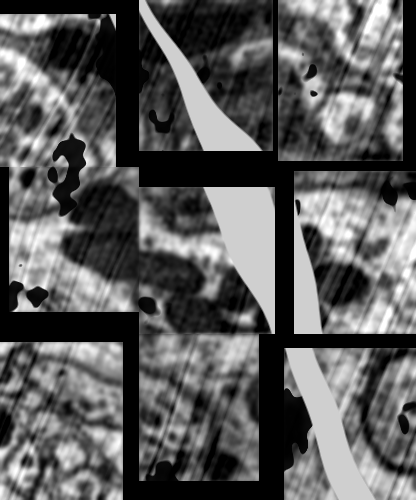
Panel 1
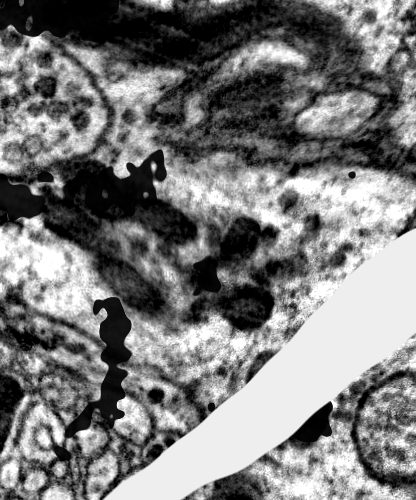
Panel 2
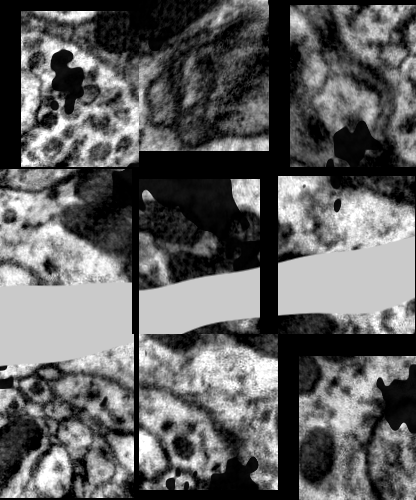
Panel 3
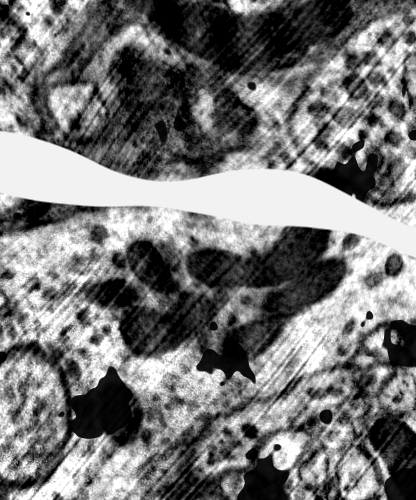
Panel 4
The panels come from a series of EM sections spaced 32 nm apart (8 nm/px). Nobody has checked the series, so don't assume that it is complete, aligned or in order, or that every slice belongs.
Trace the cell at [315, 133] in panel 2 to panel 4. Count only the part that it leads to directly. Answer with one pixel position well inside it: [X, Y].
[75, 110]

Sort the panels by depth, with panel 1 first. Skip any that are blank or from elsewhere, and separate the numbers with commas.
1, 3, 4, 2

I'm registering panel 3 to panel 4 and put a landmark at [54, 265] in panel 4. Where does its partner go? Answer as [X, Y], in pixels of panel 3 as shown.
[356, 235]

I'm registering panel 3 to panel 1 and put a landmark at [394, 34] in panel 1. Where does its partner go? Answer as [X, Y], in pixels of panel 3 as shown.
[392, 28]

